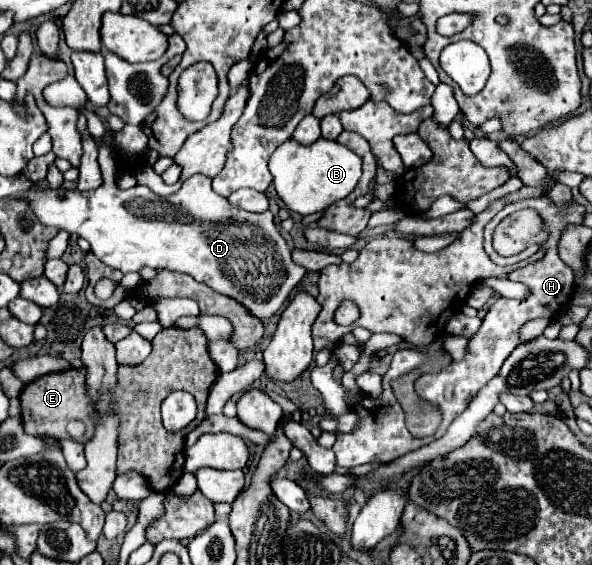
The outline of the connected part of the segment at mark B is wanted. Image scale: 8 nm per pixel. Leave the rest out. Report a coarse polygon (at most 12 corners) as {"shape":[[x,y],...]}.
{"shape":[[291,138],[273,186],[307,216],[355,190],[361,158],[335,140]]}

